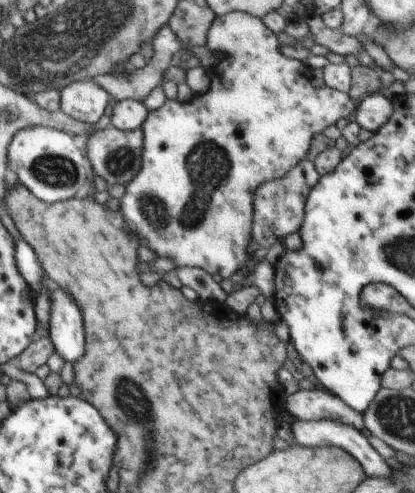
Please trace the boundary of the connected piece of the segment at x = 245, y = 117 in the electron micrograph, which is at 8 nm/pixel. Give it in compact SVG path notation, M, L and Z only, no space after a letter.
M234 11L227 15L216 16L210 30L207 32L207 46L211 51L218 52L220 62L210 69L211 83L208 90L200 95L193 95L191 99L185 102L178 99L166 99L162 106L147 114L146 120L141 126L142 130L144 130L142 170L140 170L136 178L125 185L125 192L119 200L119 211L122 212L124 220L128 220L128 226L130 226L128 230L140 241L146 240L150 250L154 250L157 257L167 256L172 258L175 261L176 268L198 266L206 270L208 274L218 274L223 279L230 278L238 270L247 268L245 278L248 279L250 285L256 286L268 300L274 300L273 270L265 268L263 262L257 265L249 263L252 260L252 256L248 254L248 246L250 246L250 238L252 238L252 214L254 214L252 195L258 186L284 176L298 161L304 159L310 144L312 144L314 134L332 129L340 118L353 119L357 109L355 100L352 100L348 93L326 86L317 89L311 83L312 69L302 61L282 54L279 38L279 35L262 23L262 19L252 16L250 13Z

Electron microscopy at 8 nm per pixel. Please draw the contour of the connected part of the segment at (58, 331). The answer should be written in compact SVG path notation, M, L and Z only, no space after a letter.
M52 286L49 339L53 348L74 364L85 351L85 328L80 307L70 290Z

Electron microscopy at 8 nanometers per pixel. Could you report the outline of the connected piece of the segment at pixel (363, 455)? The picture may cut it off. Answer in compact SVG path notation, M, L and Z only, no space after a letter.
M300 419L290 422L290 432L292 432L293 442L301 447L338 447L352 455L365 470L368 477L393 477L393 468L388 466L384 457L380 456L364 434L355 426L344 424L332 419L320 419L317 421L303 421Z

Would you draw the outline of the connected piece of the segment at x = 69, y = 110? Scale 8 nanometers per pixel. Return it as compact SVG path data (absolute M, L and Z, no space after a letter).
M94 79L76 81L60 91L61 110L79 121L96 124L111 97Z

